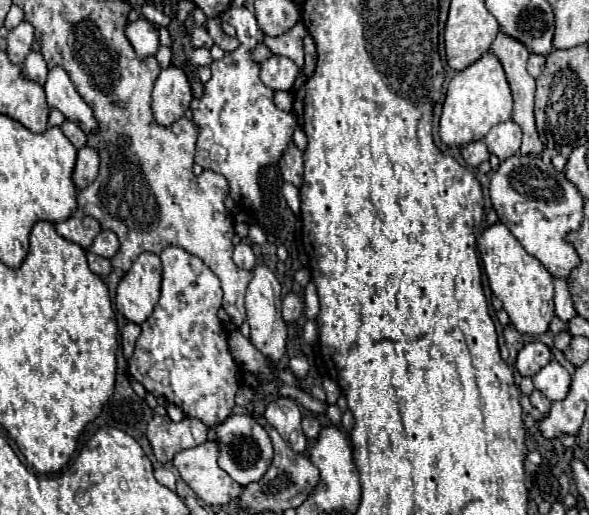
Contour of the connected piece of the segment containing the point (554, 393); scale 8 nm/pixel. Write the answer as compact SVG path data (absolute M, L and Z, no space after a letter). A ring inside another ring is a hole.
M556 360L546 364L532 380L534 380L536 390L540 390L552 402L554 400L564 400L568 390L570 390L570 374Z

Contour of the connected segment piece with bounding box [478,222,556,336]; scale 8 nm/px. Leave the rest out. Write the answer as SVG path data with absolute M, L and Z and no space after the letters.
M496 222L494 226L486 228L484 234L478 240L480 258L484 264L484 270L490 280L490 288L496 298L502 300L504 310L510 316L510 322L516 326L522 334L544 334L548 330L550 320L554 314L554 278L552 274L542 266L542 262L534 256L530 256L520 242L512 236L512 232L502 224Z

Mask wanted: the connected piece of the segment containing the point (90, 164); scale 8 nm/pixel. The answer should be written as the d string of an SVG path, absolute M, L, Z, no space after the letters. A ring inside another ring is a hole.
M84 146L78 150L78 160L76 160L76 168L74 168L74 184L78 190L90 186L94 182L94 178L98 176L98 168L100 168L100 156L94 148Z

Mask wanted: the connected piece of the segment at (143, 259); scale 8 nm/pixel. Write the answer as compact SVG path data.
M140 254L116 290L116 308L134 324L142 324L160 298L162 262L158 254Z

